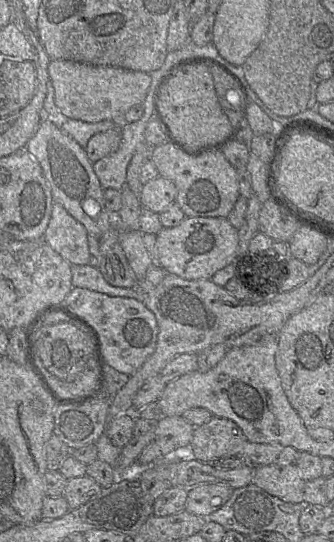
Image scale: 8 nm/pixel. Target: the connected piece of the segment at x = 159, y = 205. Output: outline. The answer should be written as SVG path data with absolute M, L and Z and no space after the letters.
M158 176L143 185L140 204L160 214L175 202L176 195L175 184L165 177Z

